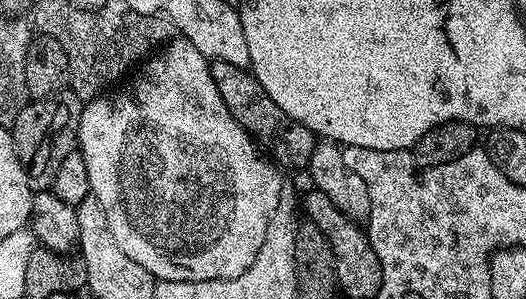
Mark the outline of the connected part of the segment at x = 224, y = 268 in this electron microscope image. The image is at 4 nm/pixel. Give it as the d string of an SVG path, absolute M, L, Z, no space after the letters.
M174 37L140 64L139 70L132 76L133 84L126 91L114 90L112 93L102 94L96 99L88 100L81 109L77 147L83 161L87 161L89 190L97 198L99 205L103 205L103 213L107 213L107 225L111 229L111 237L115 237L119 249L123 249L123 253L127 253L127 257L131 257L135 265L143 265L143 269L147 269L147 273L151 273L154 280L163 283L239 277L239 273L246 271L255 261L259 253L259 245L263 245L263 237L267 237L267 225L271 221L271 213L275 213L275 205L279 205L279 201L283 198L280 175L282 172L262 154L253 136L241 128L239 121L235 121L223 97L219 97L219 89L215 89L209 64L210 60L206 59L203 53L199 53L199 49L191 45L191 41L187 41L184 37Z

